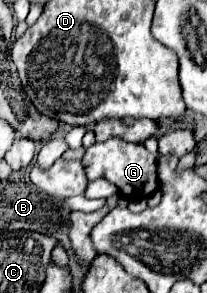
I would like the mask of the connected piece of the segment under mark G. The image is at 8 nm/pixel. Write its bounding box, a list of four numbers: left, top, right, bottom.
[81,138,157,198]

